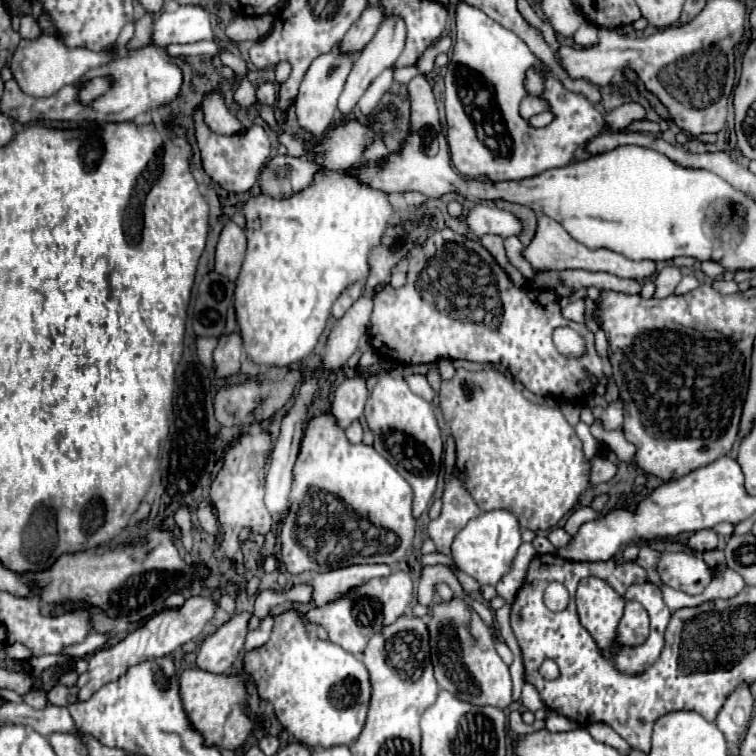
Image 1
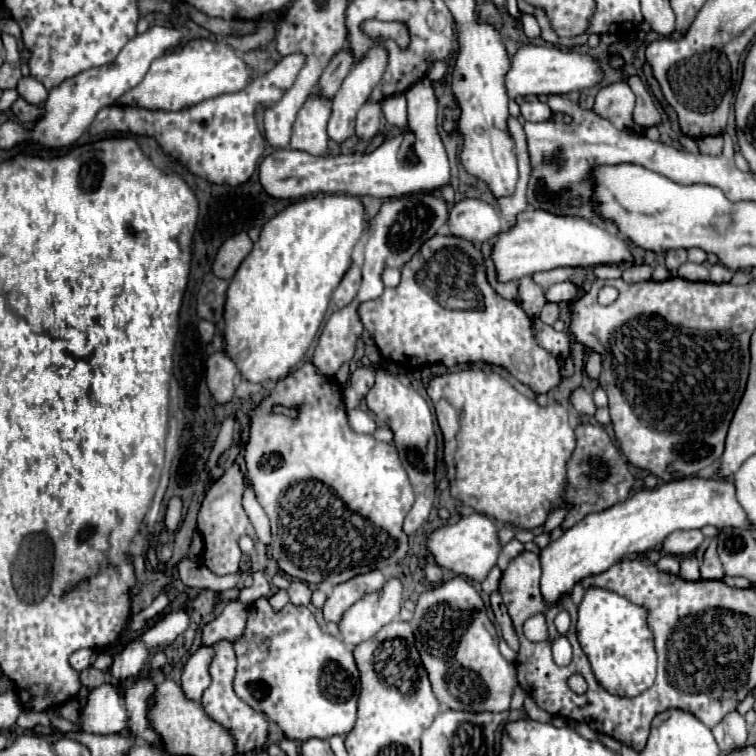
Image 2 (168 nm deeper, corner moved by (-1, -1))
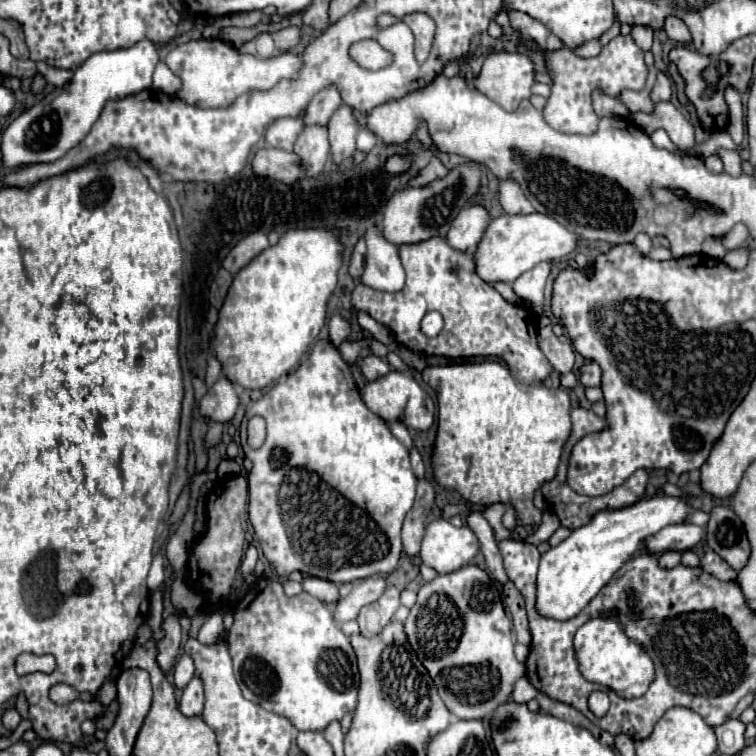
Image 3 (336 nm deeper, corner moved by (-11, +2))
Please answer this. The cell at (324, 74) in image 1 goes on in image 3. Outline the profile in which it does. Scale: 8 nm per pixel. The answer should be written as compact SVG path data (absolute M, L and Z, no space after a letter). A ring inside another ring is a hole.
M306 125L294 145L294 153L302 157L302 163L308 169L308 177L316 177L324 169L330 157L328 127L326 125Z

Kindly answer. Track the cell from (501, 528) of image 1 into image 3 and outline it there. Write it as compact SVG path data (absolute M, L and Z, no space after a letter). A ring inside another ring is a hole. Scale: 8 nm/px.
M436 519L426 527L420 557L438 573L452 573L472 563L478 553L480 541L470 527L454 527L446 519Z

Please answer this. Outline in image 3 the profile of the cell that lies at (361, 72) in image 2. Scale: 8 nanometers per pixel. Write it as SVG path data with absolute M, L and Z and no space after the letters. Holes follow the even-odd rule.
M342 103L328 121L328 131L330 131L332 159L334 163L340 165L356 151L356 135L360 131L360 123L358 117L354 115L354 109Z

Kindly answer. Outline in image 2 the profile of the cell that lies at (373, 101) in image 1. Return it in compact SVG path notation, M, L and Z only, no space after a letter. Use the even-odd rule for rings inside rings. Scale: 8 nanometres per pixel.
M366 102L362 110L358 110L356 118L356 136L358 140L366 142L378 134L380 120L382 120L382 102Z

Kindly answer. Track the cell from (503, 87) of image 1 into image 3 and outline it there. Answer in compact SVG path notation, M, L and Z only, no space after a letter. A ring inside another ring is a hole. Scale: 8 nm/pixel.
M500 179L500 205L506 213L532 213L534 207L528 203L526 195L520 191L516 179Z

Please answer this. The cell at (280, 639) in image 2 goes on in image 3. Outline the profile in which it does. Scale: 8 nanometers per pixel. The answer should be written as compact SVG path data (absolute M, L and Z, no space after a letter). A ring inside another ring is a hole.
M262 577L234 611L234 625L226 641L242 695L266 711L286 717L298 731L324 731L332 721L342 721L346 713L354 713L360 687L356 653L328 607L316 597L308 593L286 597L282 583Z

